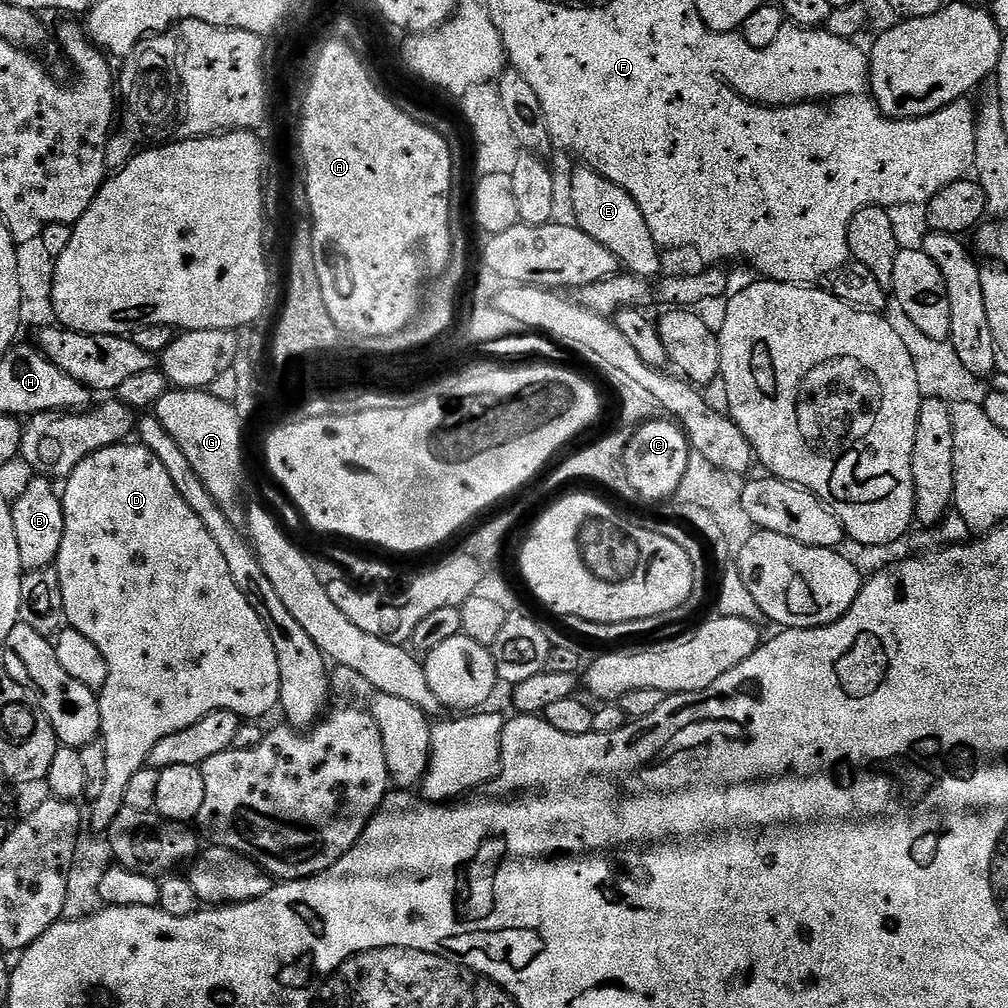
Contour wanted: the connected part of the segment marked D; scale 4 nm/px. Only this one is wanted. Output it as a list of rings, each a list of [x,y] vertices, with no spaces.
[[[125,442],[90,454],[63,481],[62,503],[64,506],[64,533],[62,546],[54,565],[58,578],[62,582],[62,606],[67,627],[78,630],[78,634],[86,634],[98,650],[102,650],[102,658],[106,658],[106,686],[98,693],[100,701],[100,735],[106,746],[106,778],[102,778],[102,791],[98,798],[91,801],[92,828],[100,834],[107,833],[108,827],[118,818],[124,807],[124,791],[130,778],[138,774],[148,763],[150,750],[162,742],[162,738],[170,738],[170,734],[178,734],[178,730],[186,730],[194,726],[206,714],[215,712],[232,712],[241,718],[260,718],[271,708],[275,709],[280,702],[280,675],[278,674],[278,654],[274,654],[274,642],[270,642],[270,634],[266,634],[266,626],[262,626],[262,618],[254,614],[254,606],[246,602],[242,590],[230,578],[230,570],[214,538],[210,538],[210,530],[202,526],[198,514],[182,502],[182,494],[170,479],[166,466],[158,462],[158,458],[145,444]]]

